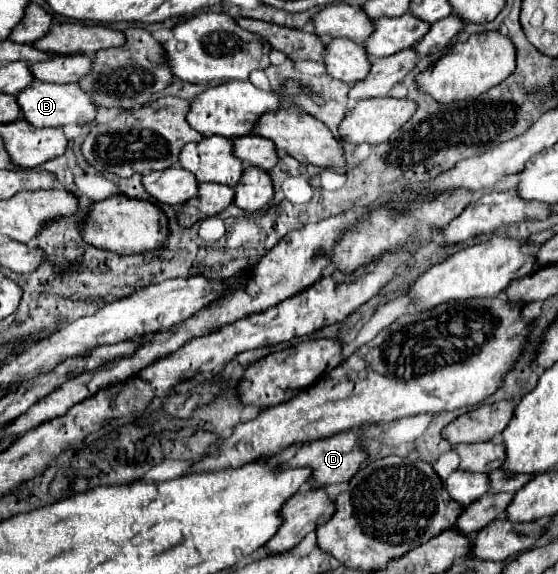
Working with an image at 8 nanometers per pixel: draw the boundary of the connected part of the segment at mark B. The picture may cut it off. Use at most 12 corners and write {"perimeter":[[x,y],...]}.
{"perimeter":[[40,83],[16,95],[34,127],[88,125],[92,99],[78,83]]}

